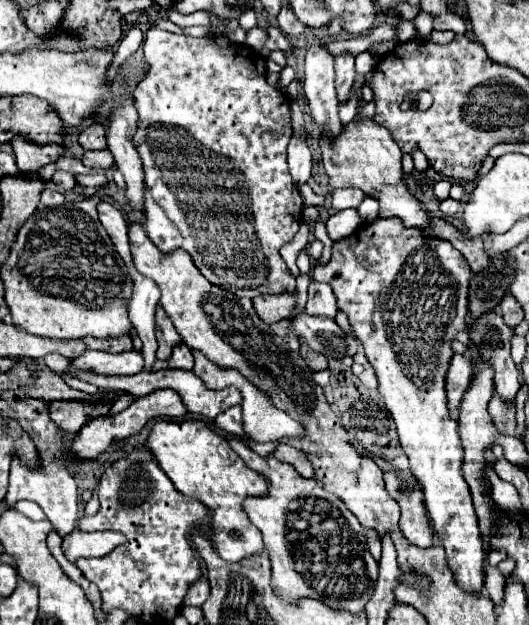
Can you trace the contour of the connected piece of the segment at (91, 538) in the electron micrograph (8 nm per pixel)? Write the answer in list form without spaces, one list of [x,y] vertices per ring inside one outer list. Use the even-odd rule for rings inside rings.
[[[72,530],[62,540],[62,552],[70,562],[76,562],[82,556],[104,556],[112,548],[124,542],[124,534],[120,532],[92,532],[86,534],[82,530]]]

